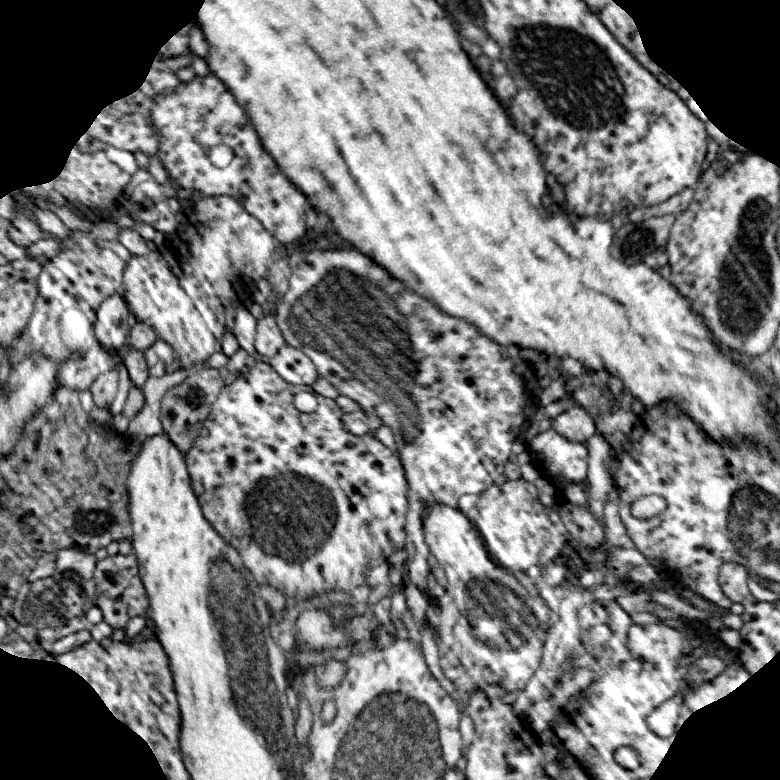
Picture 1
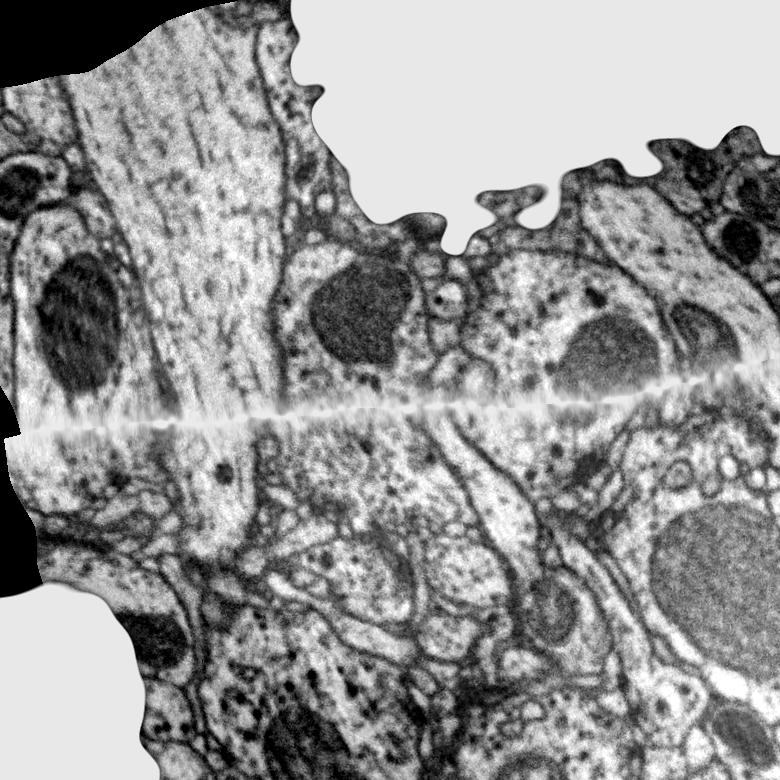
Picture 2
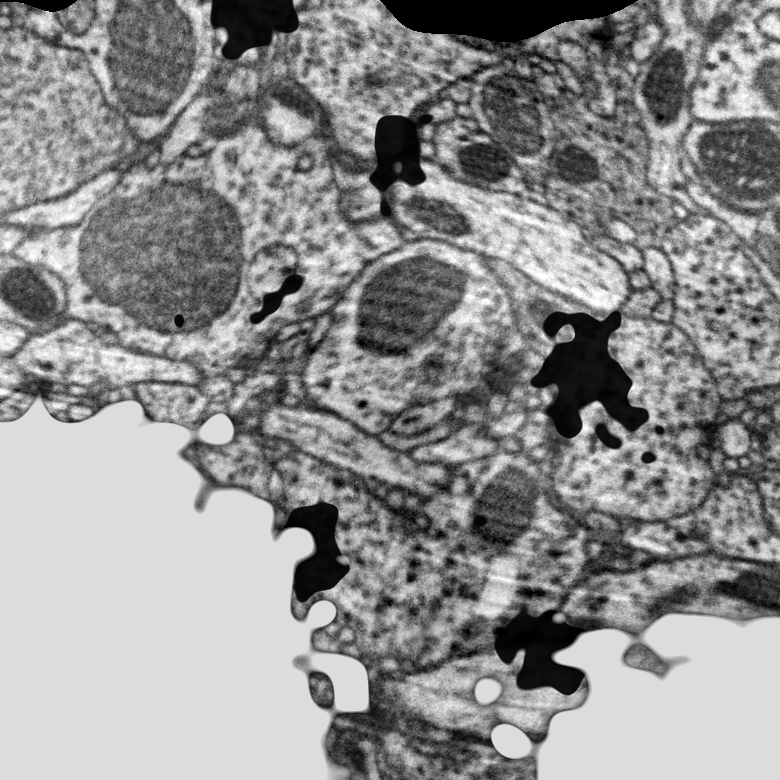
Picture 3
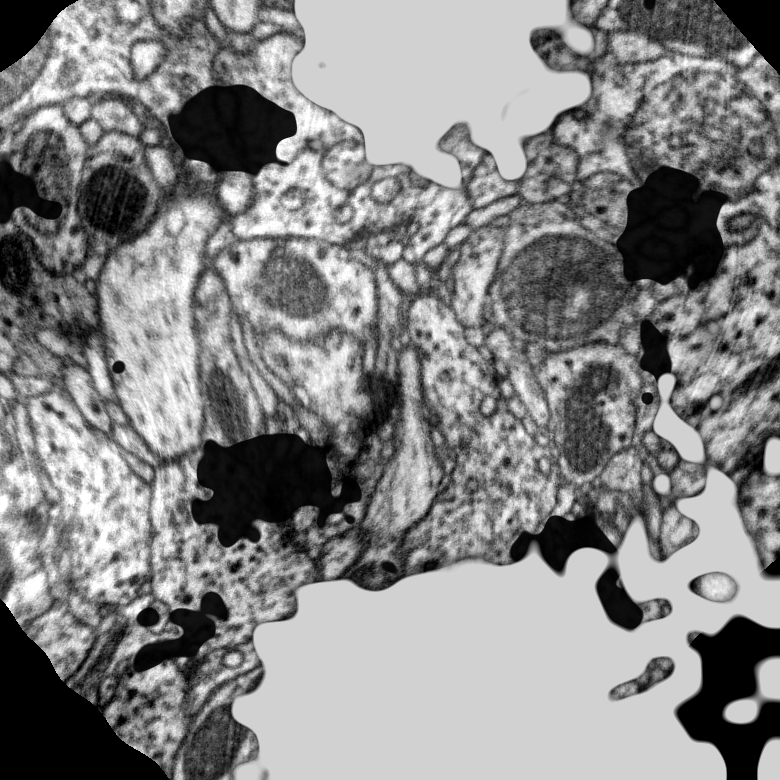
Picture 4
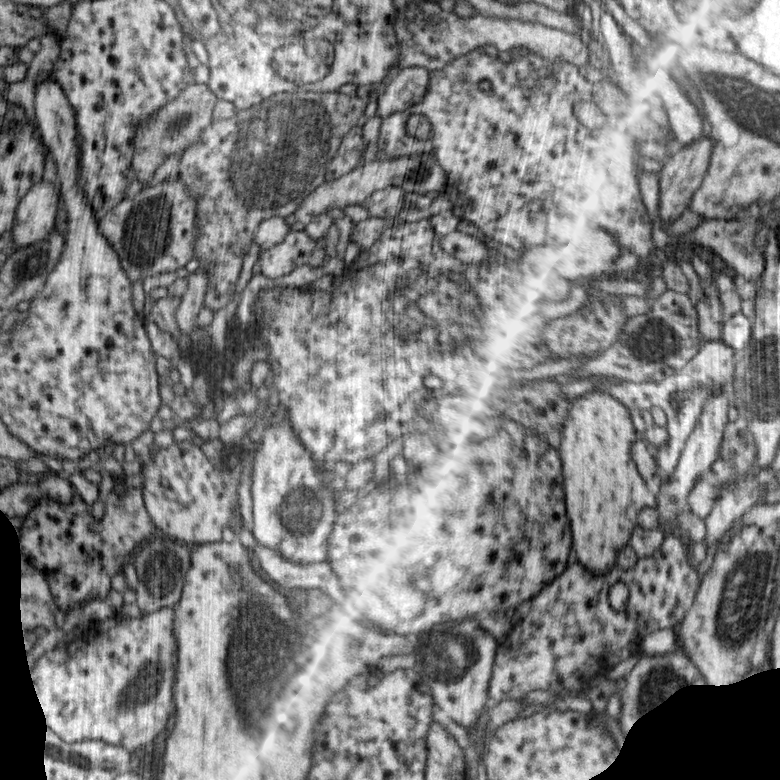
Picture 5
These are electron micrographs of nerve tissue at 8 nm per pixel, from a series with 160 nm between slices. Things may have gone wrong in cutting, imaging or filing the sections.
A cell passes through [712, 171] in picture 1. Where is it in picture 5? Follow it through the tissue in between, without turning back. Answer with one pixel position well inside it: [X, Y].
[35, 216]

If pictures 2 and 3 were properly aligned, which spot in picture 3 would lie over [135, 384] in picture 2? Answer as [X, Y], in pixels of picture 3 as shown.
[481, 778]

